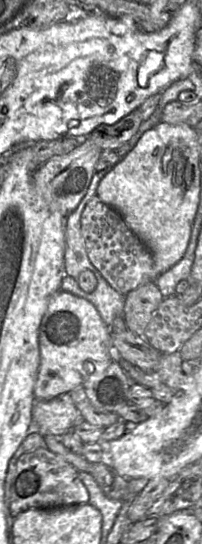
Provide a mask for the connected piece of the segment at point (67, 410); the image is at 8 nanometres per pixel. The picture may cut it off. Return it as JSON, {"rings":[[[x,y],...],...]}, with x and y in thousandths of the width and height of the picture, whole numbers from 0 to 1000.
{"rings":[[[342,722],[248,735],[178,733],[158,750],[158,792],[188,792],[213,801],[252,798],[292,805],[361,790],[396,772],[396,756],[366,744]]]}

